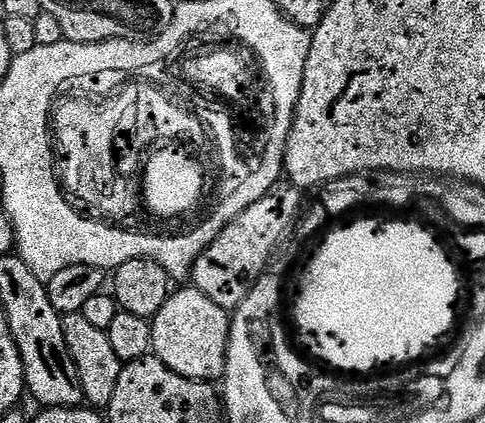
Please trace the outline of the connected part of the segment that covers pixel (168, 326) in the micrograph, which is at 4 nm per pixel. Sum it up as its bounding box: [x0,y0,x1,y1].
[151,288,231,383]

